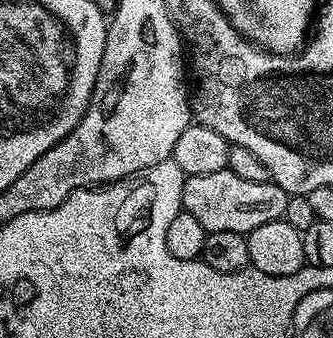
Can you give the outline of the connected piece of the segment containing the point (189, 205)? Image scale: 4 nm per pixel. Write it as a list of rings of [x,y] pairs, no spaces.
[[[226,169],[219,173],[185,176],[181,206],[191,213],[191,217],[195,217],[195,221],[199,221],[199,225],[203,225],[207,233],[218,231],[248,236],[249,232],[259,229],[259,225],[282,218],[289,196],[278,183],[243,181],[243,177]]]

